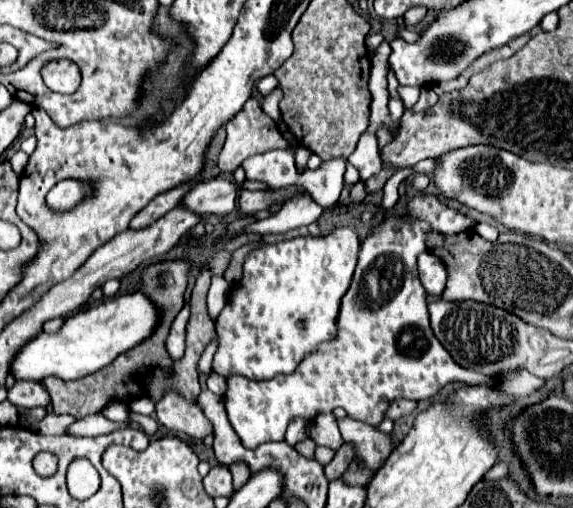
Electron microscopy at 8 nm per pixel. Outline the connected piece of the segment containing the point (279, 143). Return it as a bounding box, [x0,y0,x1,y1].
[217,96,289,172]

